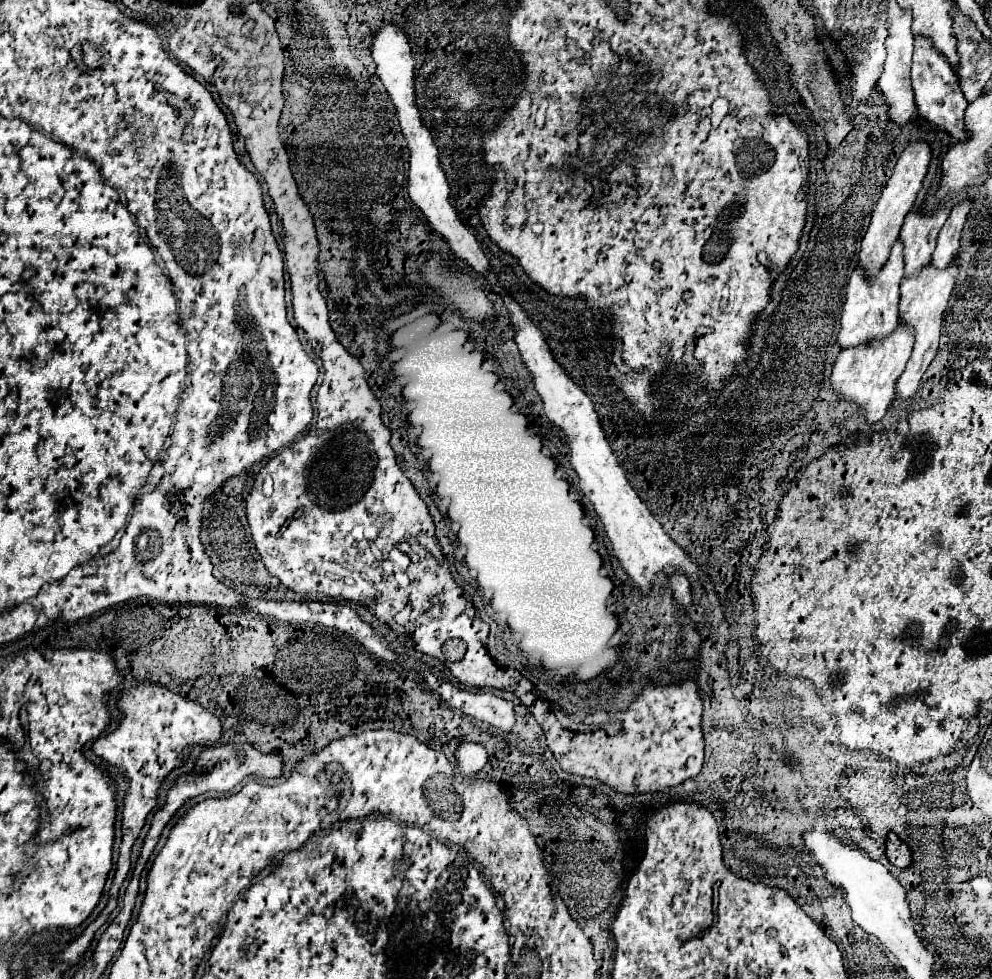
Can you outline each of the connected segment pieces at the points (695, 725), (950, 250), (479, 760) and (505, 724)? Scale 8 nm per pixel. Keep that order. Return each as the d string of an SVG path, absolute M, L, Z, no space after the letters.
M692 680L682 686L644 688L644 694L626 712L614 714L616 718L622 718L622 730L616 736L606 736L604 732L570 732L550 712L550 704L540 698L538 692L532 690L530 694L518 696L542 726L548 748L564 772L596 778L620 794L652 794L694 778L702 768L702 702L696 692L698 686Z
M964 202L960 206L952 208L946 224L940 230L938 244L936 244L936 250L932 254L932 268L946 270L948 264L952 264L952 260L958 252L958 246L960 246L960 232L966 224L966 216L970 210L972 210L970 202Z
M462 744L456 752L458 764L468 764L468 776L466 778L474 778L478 774L478 770L486 764L488 754L480 744Z
M440 684L440 696L453 708L461 710L463 713L488 722L490 726L502 730L502 732L512 732L514 728L514 706L512 702L498 698L490 692L479 691L473 693L467 690L460 690L456 686Z

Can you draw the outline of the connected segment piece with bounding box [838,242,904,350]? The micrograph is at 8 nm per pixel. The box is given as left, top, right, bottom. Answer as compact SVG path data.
M896 242L892 246L890 258L886 266L880 270L880 274L872 280L866 280L862 272L854 272L848 290L846 290L846 304L842 310L842 328L838 334L840 348L854 348L860 344L866 344L870 340L882 340L894 332L898 326L898 302L900 302L900 282L904 278L904 264L902 264L902 244Z

